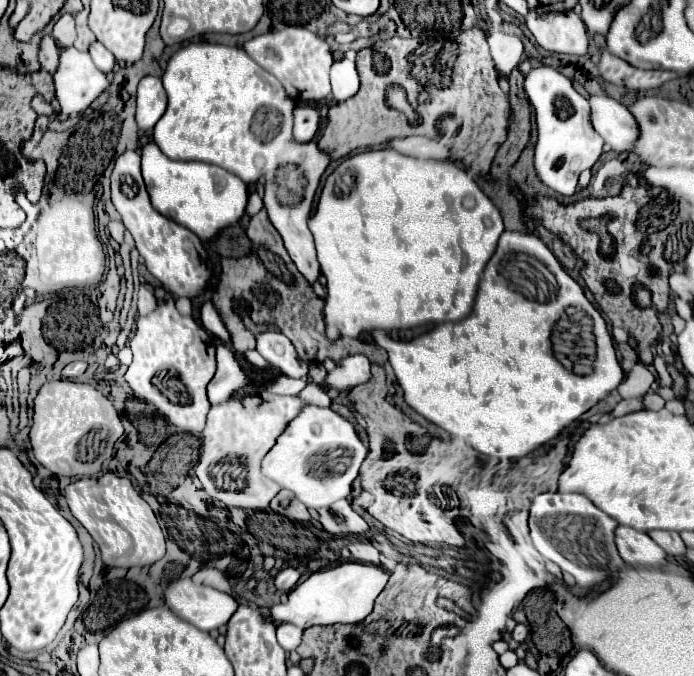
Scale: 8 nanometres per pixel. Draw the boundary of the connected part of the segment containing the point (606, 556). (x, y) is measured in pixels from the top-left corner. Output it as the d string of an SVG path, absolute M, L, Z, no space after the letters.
M560 492L540 494L534 498L532 508L530 508L530 536L532 536L536 550L544 558L556 562L564 572L570 572L576 578L576 584L580 588L600 584L612 572L624 568L624 560L620 558L616 544L614 544L616 526L618 526L618 522L614 518L610 518L606 512L602 512L600 508L596 508L584 494L560 494Z

